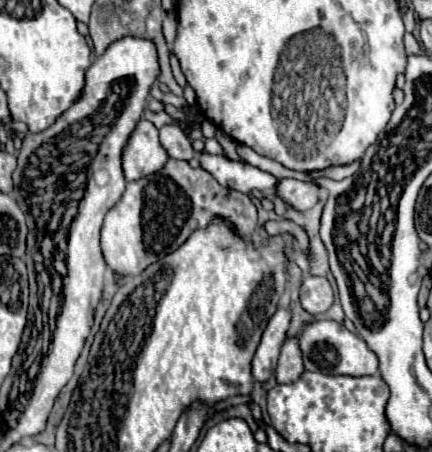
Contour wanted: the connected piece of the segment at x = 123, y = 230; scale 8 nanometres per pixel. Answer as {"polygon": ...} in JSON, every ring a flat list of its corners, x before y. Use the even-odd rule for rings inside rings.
{"polygon":[[170,159,166,167,146,179,126,185,126,191,116,207,112,207,102,227,102,253,114,275,134,277,158,257,176,251,194,231,206,229,214,219,226,219,236,235,250,241,256,231,256,207,252,199,240,191,222,187,206,169,190,167,188,161],[144,211,144,229,142,229]]}

